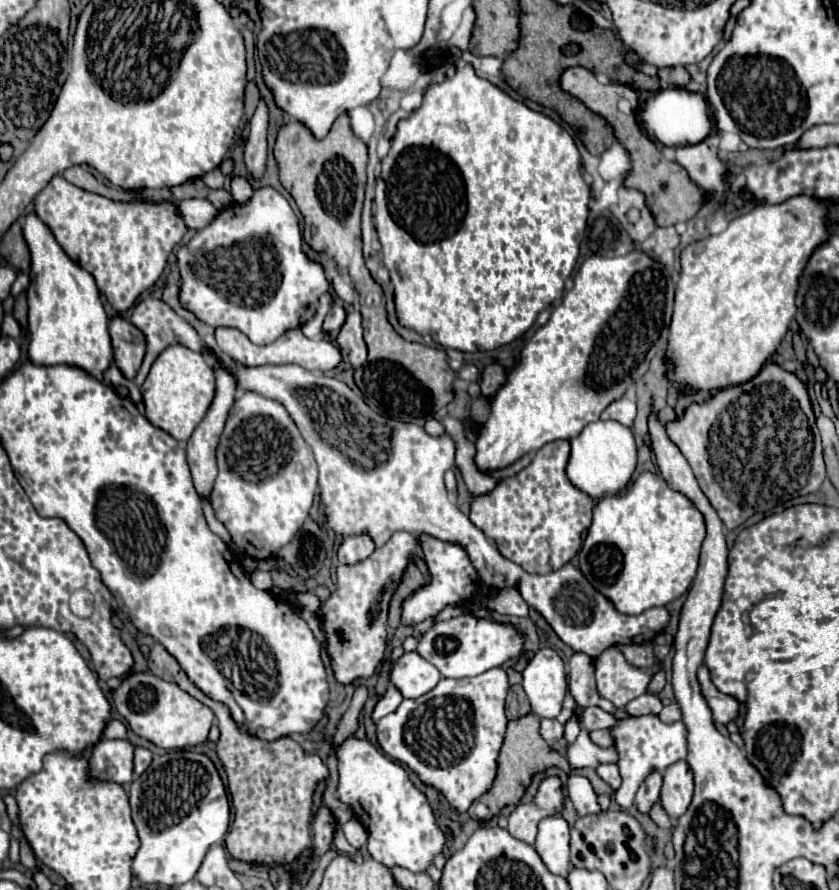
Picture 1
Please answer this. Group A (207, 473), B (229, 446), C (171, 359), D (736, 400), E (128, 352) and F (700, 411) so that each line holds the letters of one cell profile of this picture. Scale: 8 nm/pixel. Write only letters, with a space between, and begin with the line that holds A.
A
B
C
D F
E

